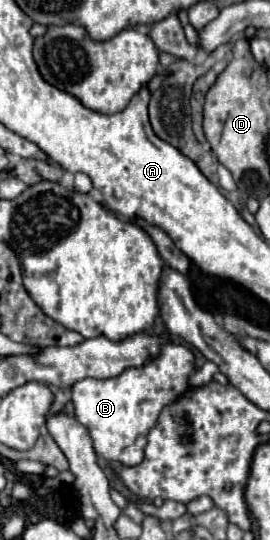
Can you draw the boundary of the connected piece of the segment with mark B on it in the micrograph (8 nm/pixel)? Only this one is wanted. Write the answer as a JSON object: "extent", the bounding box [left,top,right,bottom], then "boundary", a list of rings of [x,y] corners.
{"extent":[71,343,193,467],"boundary":[[[169,343],[151,363],[131,367],[115,379],[83,379],[75,383],[71,387],[75,417],[89,429],[97,457],[107,463],[121,463],[123,467],[139,465],[143,461],[149,429],[157,425],[161,411],[189,389],[193,367],[193,353],[185,345]]]}

